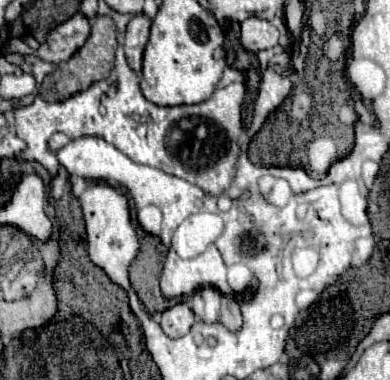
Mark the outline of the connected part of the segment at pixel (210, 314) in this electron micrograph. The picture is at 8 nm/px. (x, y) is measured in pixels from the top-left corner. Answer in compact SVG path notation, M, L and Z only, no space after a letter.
M202 287L192 295L192 311L206 323L218 321L222 293L214 287Z

